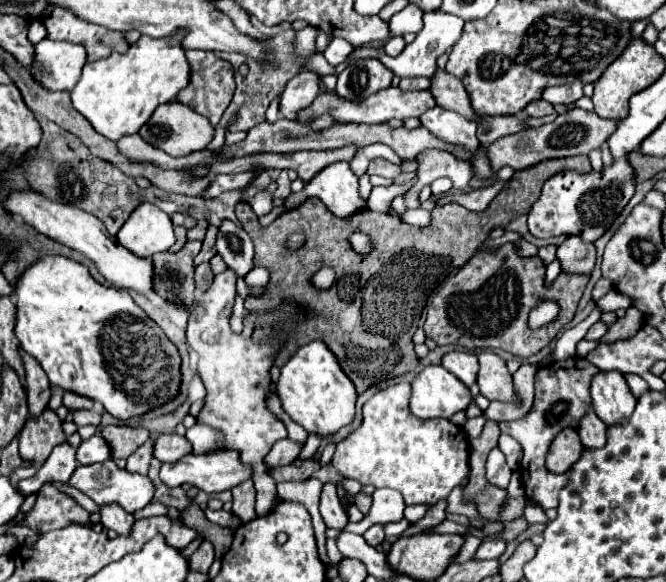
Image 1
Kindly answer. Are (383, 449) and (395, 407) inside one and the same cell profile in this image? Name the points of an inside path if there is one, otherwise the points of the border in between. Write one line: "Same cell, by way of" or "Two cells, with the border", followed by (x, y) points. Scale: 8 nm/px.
Same cell, by way of (386, 444)

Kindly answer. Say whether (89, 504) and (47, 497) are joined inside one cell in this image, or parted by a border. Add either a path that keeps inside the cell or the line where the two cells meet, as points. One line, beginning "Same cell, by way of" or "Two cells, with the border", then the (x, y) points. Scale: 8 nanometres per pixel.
Two cells, with the border (50, 483), (51, 486), (60, 490), (63, 494), (74, 498), (89, 514)

